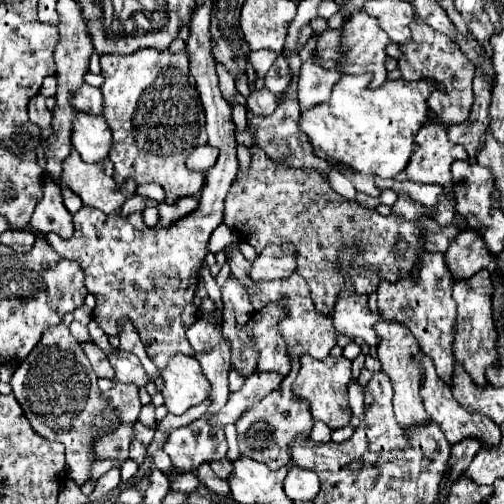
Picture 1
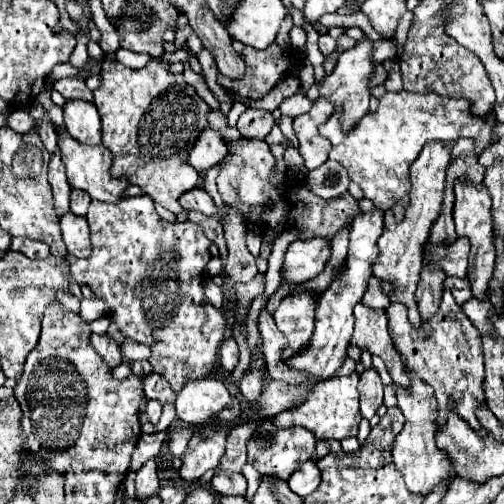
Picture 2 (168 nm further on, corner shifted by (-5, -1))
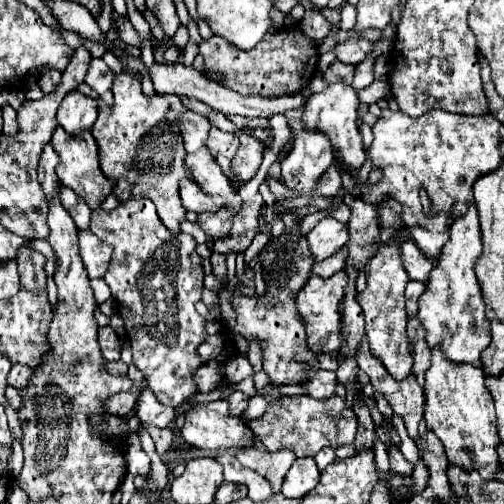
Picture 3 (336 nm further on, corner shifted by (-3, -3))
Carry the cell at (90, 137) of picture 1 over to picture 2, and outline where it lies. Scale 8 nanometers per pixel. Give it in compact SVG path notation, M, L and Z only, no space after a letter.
M67 100L63 106L67 132L81 144L99 146L101 144L101 118L91 102Z

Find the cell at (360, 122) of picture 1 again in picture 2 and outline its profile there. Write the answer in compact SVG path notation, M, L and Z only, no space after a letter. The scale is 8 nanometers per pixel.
M385 92L379 98L375 112L365 114L351 130L341 128L341 110L337 108L331 118L319 126L319 132L331 142L329 160L345 166L349 178L357 182L367 200L371 200L381 210L393 210L401 216L409 202L409 166L419 156L421 148L431 142L455 142L459 138L473 138L475 152L481 154L483 148L497 142L494 132L495 115L475 118L469 114L469 102L463 98L439 96L435 92Z

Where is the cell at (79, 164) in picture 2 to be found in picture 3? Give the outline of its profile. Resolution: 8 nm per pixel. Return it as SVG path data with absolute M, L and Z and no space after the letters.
M57 126L53 132L53 138L51 138L51 146L57 150L57 156L59 156L59 166L57 166L59 182L63 186L71 188L73 192L77 192L77 196L81 196L91 210L99 208L101 202L111 194L113 182L101 174L97 144L95 144L95 138L91 136L91 132L83 132L83 136L69 136L61 126Z

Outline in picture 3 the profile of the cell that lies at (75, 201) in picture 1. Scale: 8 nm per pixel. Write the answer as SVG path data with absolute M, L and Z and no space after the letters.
M61 186L59 188L59 200L63 204L63 208L69 212L69 216L73 218L75 226L79 230L89 230L89 218L91 218L91 208L85 204L85 200L81 200L73 190Z

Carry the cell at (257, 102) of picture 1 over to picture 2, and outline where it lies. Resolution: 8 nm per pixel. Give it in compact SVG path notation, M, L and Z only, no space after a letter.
M247 108L241 114L241 118L237 120L237 130L241 132L241 136L263 140L271 132L273 124L275 124L275 120L273 120L273 116L267 110Z

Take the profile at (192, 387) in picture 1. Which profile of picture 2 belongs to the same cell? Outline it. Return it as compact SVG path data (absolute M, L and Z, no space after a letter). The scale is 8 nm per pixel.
M213 376L195 378L187 382L175 398L177 418L195 426L207 424L211 416L219 414L223 408L229 408L231 404L233 400L227 386Z

